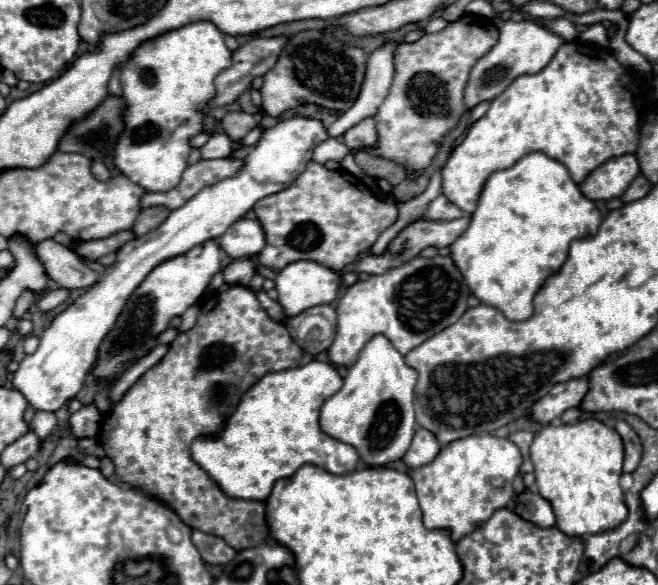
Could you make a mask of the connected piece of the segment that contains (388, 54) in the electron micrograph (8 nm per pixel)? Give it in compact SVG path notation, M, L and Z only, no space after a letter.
M384 42L380 48L376 48L366 66L364 86L360 90L360 98L354 102L352 110L346 110L330 128L328 134L338 138L344 134L344 130L352 128L356 122L374 116L384 98L388 96L388 90L394 80L394 56L396 56L398 42Z

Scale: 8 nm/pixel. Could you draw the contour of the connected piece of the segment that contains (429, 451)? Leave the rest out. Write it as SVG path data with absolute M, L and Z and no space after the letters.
M418 428L416 430L416 436L412 440L412 446L408 448L406 456L404 456L404 462L410 466L410 468L420 468L428 462L432 462L432 458L436 458L436 454L440 452L440 442L436 440L436 436L426 430L426 428Z

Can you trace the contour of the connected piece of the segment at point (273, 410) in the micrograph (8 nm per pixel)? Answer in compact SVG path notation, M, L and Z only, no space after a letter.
M310 362L300 368L282 370L282 372L268 372L262 376L250 390L246 390L240 398L238 408L226 420L224 428L212 436L198 436L192 442L192 460L208 472L208 476L218 484L218 488L230 496L240 500L258 500L264 502L276 480L290 478L300 466L314 464L330 474L348 474L358 464L358 454L352 446L342 444L330 436L326 436L318 426L318 412L322 404L334 396L342 386L342 378L336 368L328 362Z

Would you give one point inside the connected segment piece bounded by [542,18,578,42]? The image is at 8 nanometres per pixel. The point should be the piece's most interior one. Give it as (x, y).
(566, 29)

